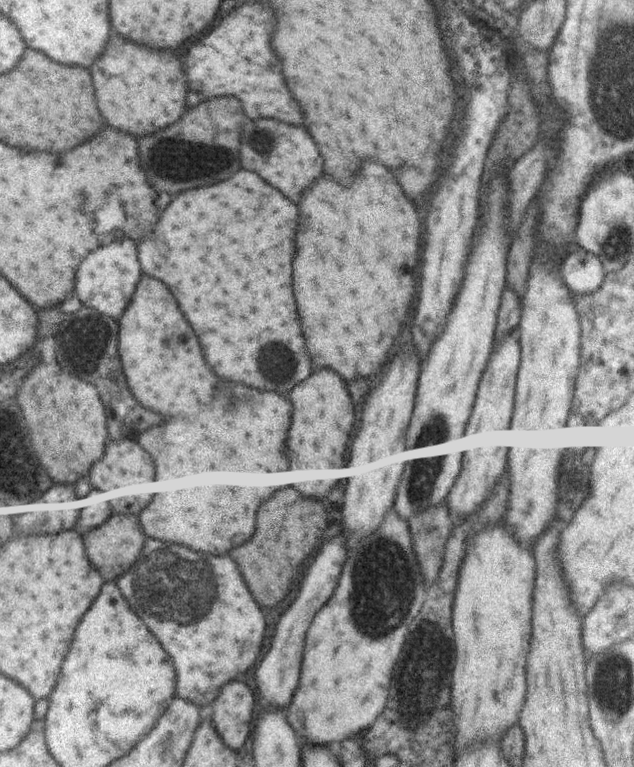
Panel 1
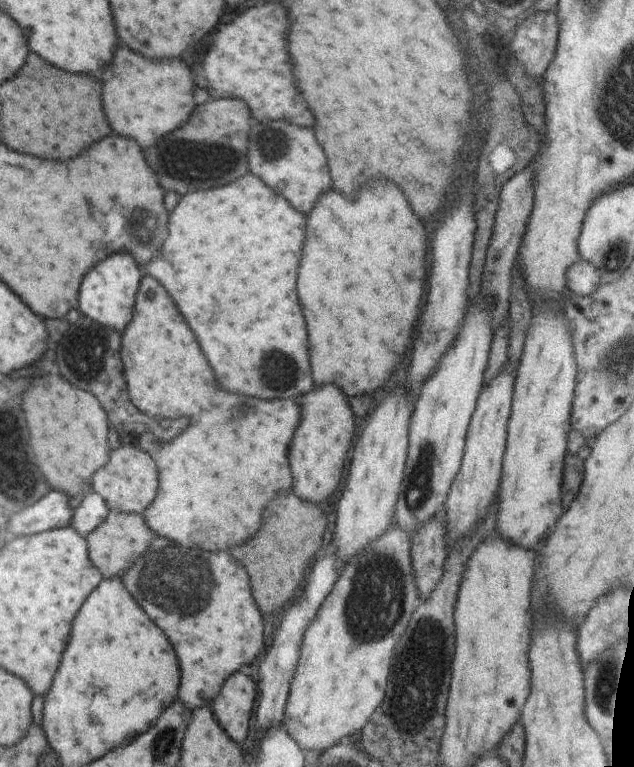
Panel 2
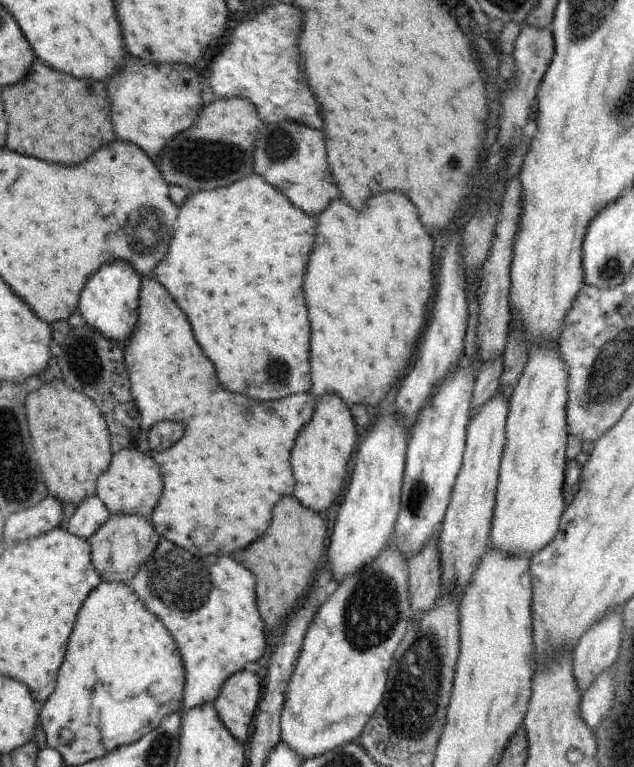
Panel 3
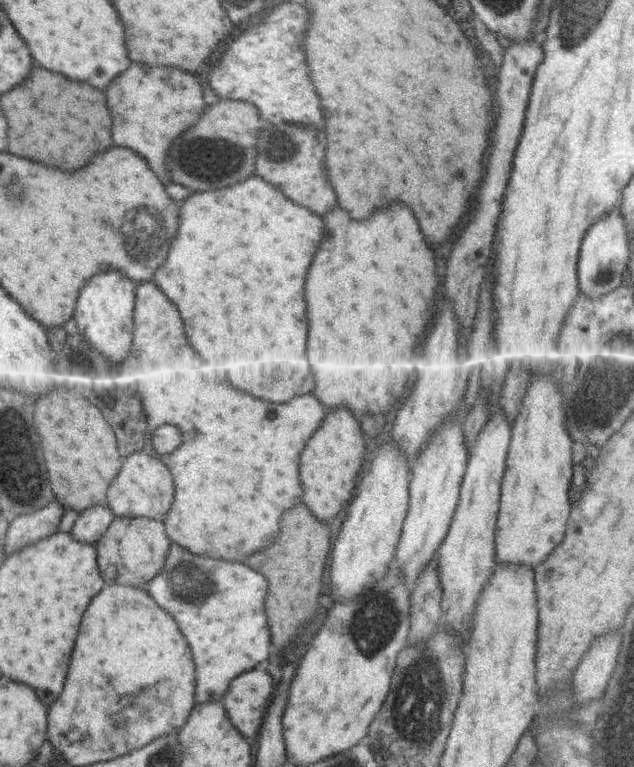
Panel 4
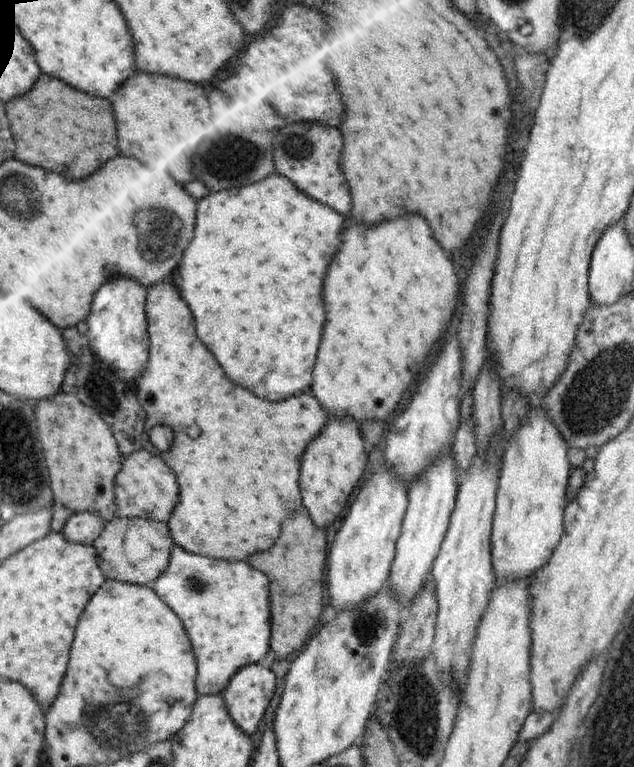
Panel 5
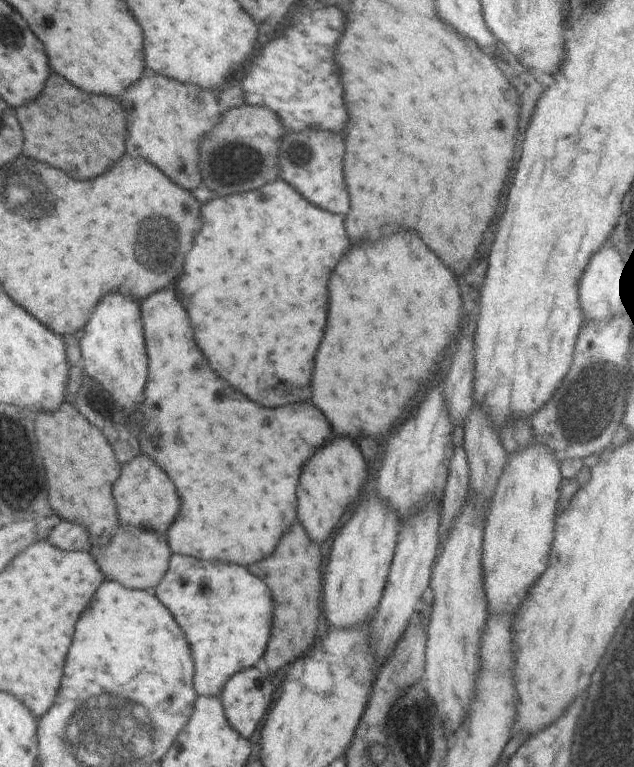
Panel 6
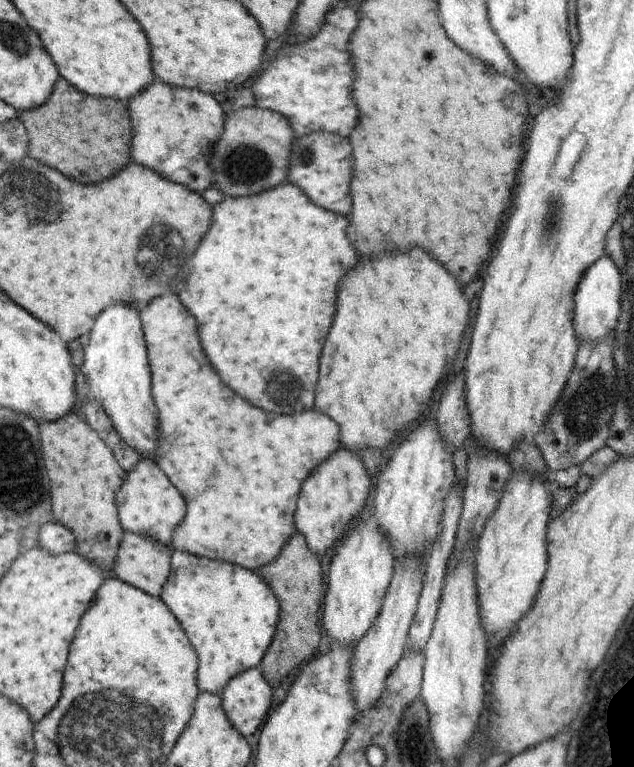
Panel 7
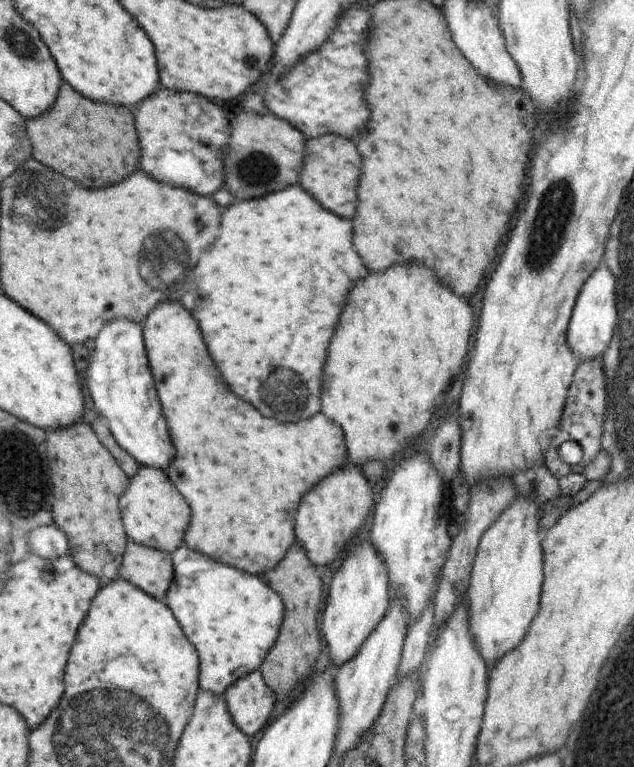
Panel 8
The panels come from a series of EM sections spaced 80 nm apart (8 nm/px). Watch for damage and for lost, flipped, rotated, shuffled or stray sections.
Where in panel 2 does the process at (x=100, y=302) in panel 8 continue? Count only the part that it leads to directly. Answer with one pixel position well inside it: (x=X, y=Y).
(x=108, y=202)

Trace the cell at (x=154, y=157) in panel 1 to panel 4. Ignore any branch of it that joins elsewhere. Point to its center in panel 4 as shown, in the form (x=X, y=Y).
(x=221, y=150)

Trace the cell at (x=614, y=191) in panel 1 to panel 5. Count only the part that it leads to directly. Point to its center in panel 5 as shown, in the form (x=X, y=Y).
(x=614, y=263)

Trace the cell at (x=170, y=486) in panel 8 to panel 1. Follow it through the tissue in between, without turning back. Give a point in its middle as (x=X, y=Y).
(x=127, y=475)

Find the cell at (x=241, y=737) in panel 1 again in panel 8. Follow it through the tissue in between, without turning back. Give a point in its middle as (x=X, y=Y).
(x=250, y=700)

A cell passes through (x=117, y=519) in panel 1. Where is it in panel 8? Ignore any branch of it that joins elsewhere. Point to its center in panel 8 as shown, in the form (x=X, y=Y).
(x=153, y=571)

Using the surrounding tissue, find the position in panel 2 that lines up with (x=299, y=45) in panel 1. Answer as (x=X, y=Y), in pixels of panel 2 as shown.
(x=299, y=47)

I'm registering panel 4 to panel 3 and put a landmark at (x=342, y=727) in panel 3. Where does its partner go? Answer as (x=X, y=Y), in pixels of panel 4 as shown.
(x=348, y=727)

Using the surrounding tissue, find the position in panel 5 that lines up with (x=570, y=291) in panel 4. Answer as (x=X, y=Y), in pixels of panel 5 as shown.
(x=581, y=287)

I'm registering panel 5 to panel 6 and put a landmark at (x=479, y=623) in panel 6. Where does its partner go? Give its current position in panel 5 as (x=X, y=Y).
(x=484, y=619)

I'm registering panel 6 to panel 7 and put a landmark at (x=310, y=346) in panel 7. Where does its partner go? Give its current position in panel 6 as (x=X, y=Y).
(x=310, y=346)

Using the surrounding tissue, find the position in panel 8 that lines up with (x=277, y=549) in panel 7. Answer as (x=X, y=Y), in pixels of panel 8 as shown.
(x=277, y=549)

